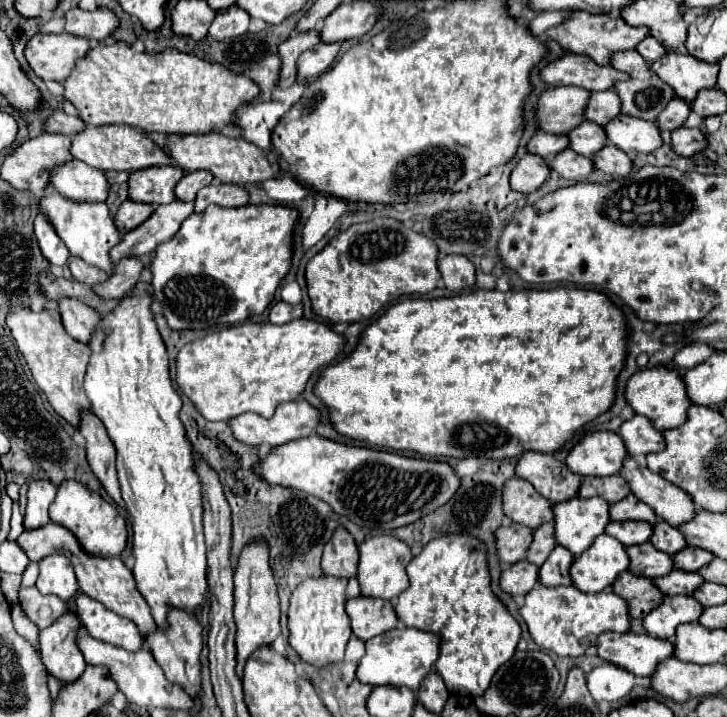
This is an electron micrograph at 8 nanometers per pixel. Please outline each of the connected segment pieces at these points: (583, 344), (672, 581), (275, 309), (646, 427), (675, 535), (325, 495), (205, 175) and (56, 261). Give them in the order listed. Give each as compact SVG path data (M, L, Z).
M552 288L552 290L520 290L520 292L498 292L498 290L476 290L464 292L450 298L406 298L390 308L386 308L378 320L374 320L360 334L356 348L340 362L330 364L318 376L314 394L328 408L332 428L352 440L362 440L380 448L416 452L422 456L442 456L442 458L516 458L526 450L536 450L544 454L554 454L560 450L572 434L604 414L616 392L616 376L624 366L628 328L622 312L600 292L590 288Z
M672 570L668 576L654 578L652 580L656 588L660 590L696 590L704 580L698 576L698 572L686 572L686 570Z
M276 302L272 308L270 308L270 322L272 324L286 324L294 318L300 318L302 316L302 304L296 304L296 306L290 306L290 304L284 304L284 302Z
M634 416L632 420L626 420L618 428L618 436L624 440L626 452L630 456L664 450L664 436L644 416Z
M658 522L654 526L654 532L652 532L652 538L650 538L650 544L660 550L660 552L666 552L666 554L676 554L678 550L682 550L686 546L686 540L684 536L672 528L668 522Z
M316 434L272 448L268 456L254 466L254 472L268 484L308 492L330 504L334 512L346 516L354 524L376 530L394 530L420 520L440 504L446 504L460 484L454 470L444 462L344 446Z
M198 170L192 174L186 174L174 188L174 196L176 200L184 200L184 202L194 202L196 192L204 186L208 186L212 182L212 174L206 170Z
M38 214L36 220L34 220L34 234L36 234L36 240L38 240L42 256L54 266L64 266L68 256L70 256L70 252L62 244L62 240L58 240L54 228L50 226L50 222L42 214Z

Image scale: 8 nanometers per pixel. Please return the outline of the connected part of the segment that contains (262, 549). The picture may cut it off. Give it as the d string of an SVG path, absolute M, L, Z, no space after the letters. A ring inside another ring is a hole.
M256 542L252 546L246 546L238 566L234 570L234 620L238 626L236 632L236 674L242 680L244 664L250 658L252 652L256 652L262 646L272 646L276 636L280 634L280 604L278 604L278 592L276 582L272 576L272 568L268 564L268 548L264 542Z

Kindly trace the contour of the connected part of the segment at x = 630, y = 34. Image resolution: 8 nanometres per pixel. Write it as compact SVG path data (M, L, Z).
M572 12L562 24L550 28L546 36L550 40L556 40L566 52L576 52L576 54L588 54L596 64L608 64L610 54L622 52L622 50L632 50L640 40L648 36L648 28L644 26L628 26L622 18L616 18L612 22L612 28L608 30L606 24L610 18L606 14L592 14L592 12Z

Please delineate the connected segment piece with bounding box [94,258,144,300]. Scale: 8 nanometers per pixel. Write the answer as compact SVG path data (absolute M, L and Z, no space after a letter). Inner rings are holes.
M124 258L116 264L116 268L112 270L110 274L110 280L104 282L104 284L98 284L94 286L94 292L100 296L100 298L106 298L106 300L114 300L114 298L120 298L122 294L126 294L130 288L134 288L134 284L138 282L140 278L140 272L142 272L142 262L136 260L136 258Z

